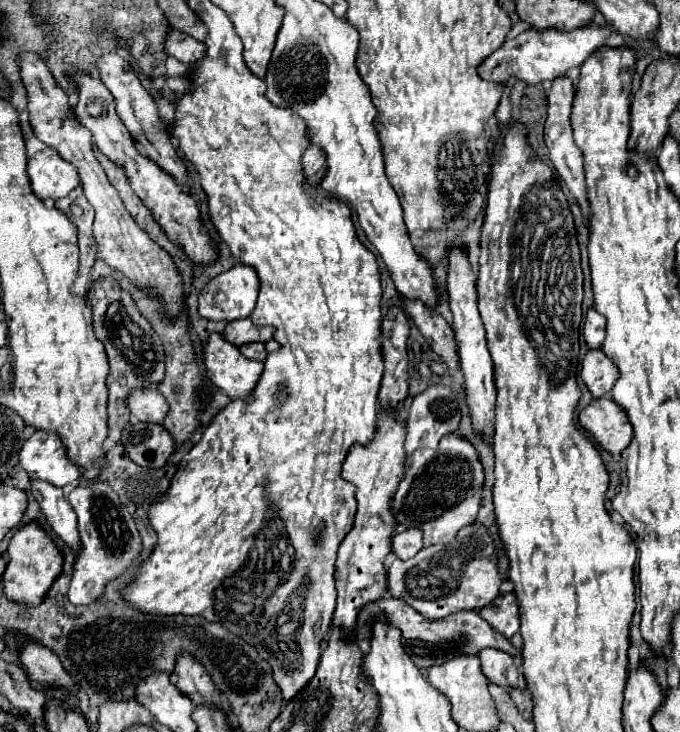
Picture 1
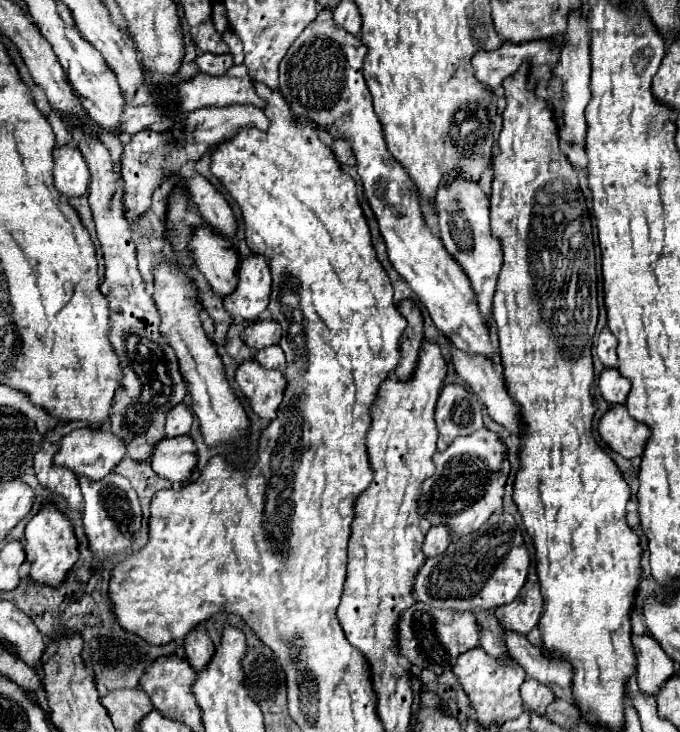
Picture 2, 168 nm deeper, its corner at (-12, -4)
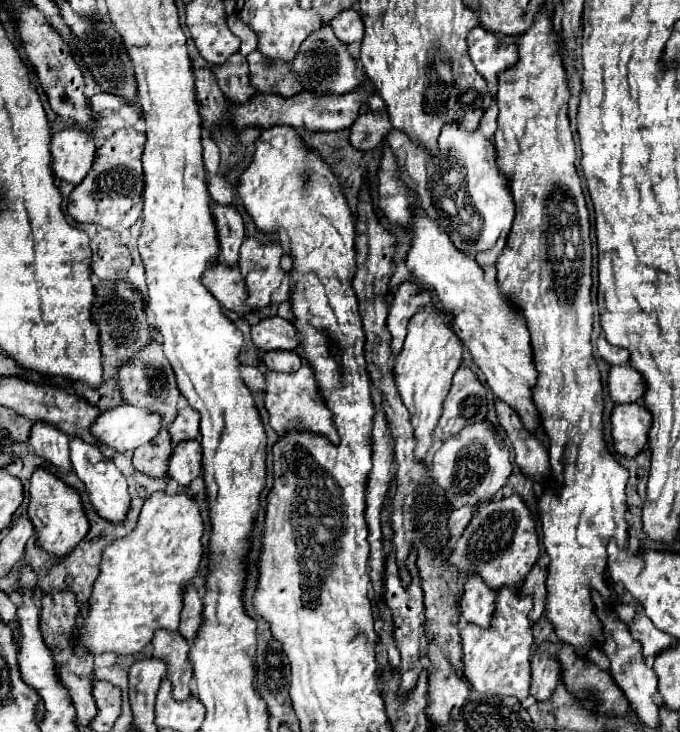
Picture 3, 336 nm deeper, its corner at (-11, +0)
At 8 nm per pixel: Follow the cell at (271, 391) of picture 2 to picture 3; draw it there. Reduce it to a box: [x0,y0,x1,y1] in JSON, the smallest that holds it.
[265,364,339,444]

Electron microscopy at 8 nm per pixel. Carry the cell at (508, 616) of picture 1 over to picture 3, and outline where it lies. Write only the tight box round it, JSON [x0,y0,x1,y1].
[521,564,547,622]

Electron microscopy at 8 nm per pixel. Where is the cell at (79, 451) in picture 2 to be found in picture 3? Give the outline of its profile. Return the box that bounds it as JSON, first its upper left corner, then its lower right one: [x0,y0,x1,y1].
[91,404,163,452]

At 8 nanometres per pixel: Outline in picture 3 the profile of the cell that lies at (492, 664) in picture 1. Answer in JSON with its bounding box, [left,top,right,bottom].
[463,572,497,628]

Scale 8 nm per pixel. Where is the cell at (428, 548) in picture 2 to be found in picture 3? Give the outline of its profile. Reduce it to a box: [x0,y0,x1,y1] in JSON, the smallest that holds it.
[449,508,477,547]

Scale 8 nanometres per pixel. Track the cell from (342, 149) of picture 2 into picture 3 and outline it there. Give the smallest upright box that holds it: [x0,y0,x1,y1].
[351,110,391,150]

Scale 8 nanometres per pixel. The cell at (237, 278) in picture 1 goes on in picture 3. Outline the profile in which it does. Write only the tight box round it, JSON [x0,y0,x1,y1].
[239,238,287,310]

